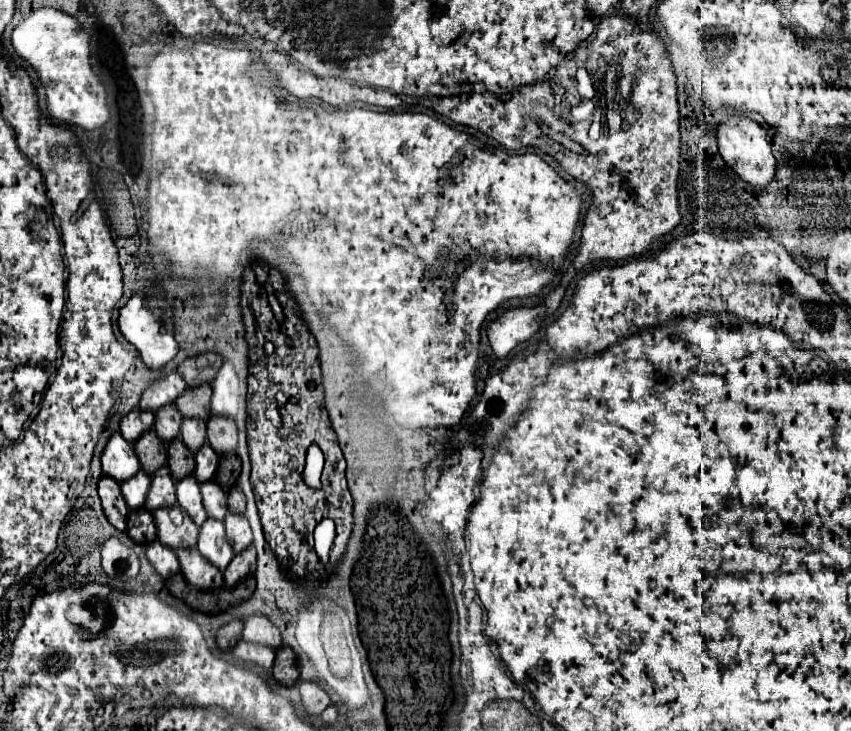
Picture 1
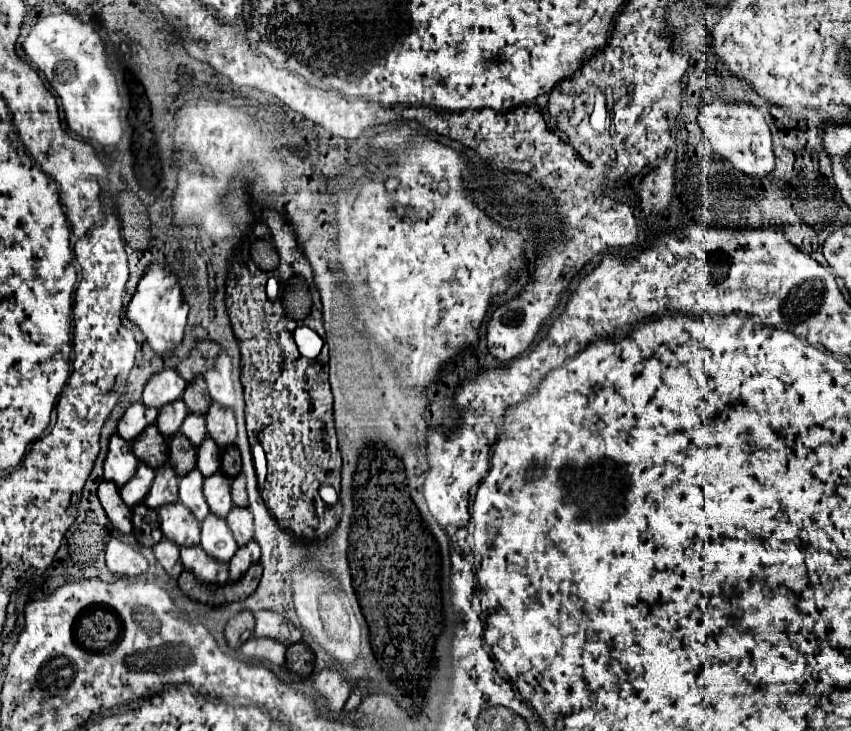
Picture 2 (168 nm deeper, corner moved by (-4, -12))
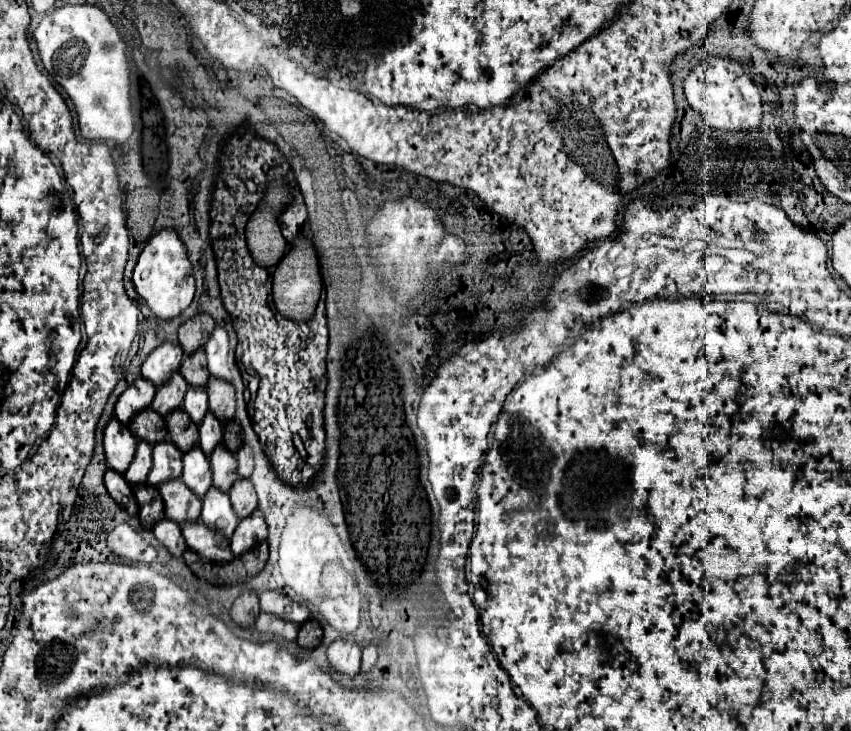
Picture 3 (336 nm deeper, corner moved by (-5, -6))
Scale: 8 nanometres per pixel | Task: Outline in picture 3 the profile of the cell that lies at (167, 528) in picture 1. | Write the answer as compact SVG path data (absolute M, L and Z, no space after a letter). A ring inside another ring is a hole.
M181 478L167 480L159 486L161 496L165 500L165 516L169 520L175 520L179 524L185 524L185 520L197 520L203 508L203 500L193 494Z

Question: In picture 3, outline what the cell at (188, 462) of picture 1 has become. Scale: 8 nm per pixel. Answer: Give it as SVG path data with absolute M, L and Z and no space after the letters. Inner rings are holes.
M177 408L173 412L169 412L165 416L167 420L167 430L169 430L169 436L173 440L173 444L187 452L189 448L193 448L197 442L199 442L199 428L197 424L185 414L183 408Z

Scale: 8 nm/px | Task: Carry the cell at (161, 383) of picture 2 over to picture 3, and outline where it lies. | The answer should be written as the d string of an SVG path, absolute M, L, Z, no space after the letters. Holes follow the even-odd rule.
M163 342L147 356L147 360L141 366L141 374L147 376L147 380L151 380L155 386L161 386L163 382L169 380L171 372L179 370L181 360L183 360L181 346L175 342Z

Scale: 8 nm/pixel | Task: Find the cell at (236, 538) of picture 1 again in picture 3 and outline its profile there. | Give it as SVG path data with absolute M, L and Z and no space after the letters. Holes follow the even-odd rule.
M239 478L229 490L233 508L239 518L247 518L257 508L257 492L249 478Z

